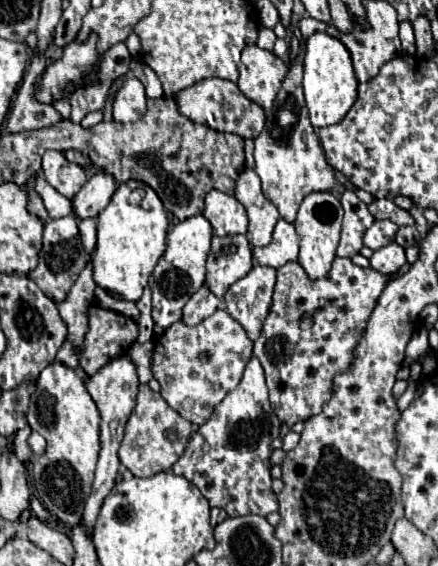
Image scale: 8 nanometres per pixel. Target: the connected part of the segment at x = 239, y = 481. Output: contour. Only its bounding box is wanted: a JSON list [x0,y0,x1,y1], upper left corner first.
[172,356,280,516]

